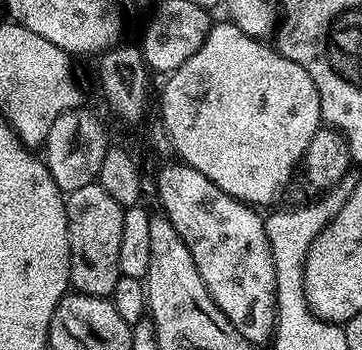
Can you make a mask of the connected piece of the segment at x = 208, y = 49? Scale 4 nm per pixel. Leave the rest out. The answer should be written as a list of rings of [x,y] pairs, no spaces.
[[[223,19],[219,25],[218,22],[211,24],[208,39],[204,39],[200,51],[196,51],[196,55],[192,55],[192,59],[188,59],[188,63],[184,63],[179,69],[169,74],[165,78],[166,86],[162,89],[162,125],[166,128],[163,129],[165,136],[169,137],[170,142],[174,144],[174,153],[182,156],[179,158],[185,164],[200,171],[200,175],[212,179],[212,183],[216,183],[216,187],[220,187],[220,191],[255,207],[263,207],[262,205],[268,204],[289,181],[290,176],[294,173],[294,168],[297,165],[299,168],[300,162],[305,158],[306,148],[312,135],[323,124],[320,95],[316,91],[316,83],[312,83],[312,75],[308,75],[308,71],[304,71],[304,67],[300,63],[296,63],[278,52],[273,44],[266,44],[270,43],[240,31],[240,27],[236,27],[234,22],[229,19]]]

